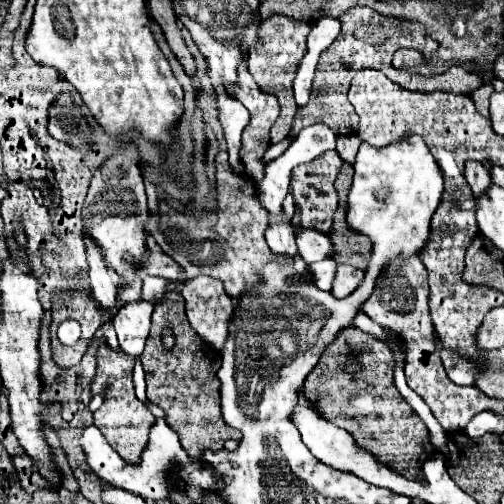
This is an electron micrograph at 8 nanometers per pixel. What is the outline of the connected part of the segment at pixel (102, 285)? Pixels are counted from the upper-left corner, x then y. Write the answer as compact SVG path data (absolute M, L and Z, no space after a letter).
M84 236L84 242L86 242L86 252L88 252L88 264L90 264L92 294L104 310L110 310L116 304L116 290L122 280L116 276L116 272L112 272L106 266L104 256L100 254L100 250L94 246L94 242L88 236Z

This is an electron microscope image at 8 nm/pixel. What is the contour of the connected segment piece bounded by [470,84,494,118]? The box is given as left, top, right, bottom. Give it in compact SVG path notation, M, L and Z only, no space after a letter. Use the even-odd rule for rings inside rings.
M482 84L482 90L474 90L470 96L472 100L476 102L476 110L482 114L482 116L490 116L488 112L488 102L490 102L490 94L492 94L492 84Z

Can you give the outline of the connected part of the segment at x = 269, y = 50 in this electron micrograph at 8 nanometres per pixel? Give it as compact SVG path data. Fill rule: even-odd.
M274 14L270 18L266 18L260 24L260 46L254 48L248 56L248 70L252 74L252 78L256 80L256 84L260 86L262 92L270 92L274 96L278 96L280 100L280 116L274 122L272 130L270 130L270 140L276 144L282 138L288 136L290 128L292 128L292 120L296 116L296 102L294 102L294 90L292 90L292 80L296 78L298 66L302 62L302 58L306 56L308 48L306 48L306 36L311 30L311 24L303 21L288 18L284 14Z

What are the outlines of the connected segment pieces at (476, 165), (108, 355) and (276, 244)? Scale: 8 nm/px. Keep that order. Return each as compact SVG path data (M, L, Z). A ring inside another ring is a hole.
M466 162L464 174L466 174L468 184L474 194L484 194L484 190L488 190L488 186L492 186L490 170L480 162Z
M102 346L98 350L98 372L92 380L92 394L98 394L104 388L108 388L104 404L94 412L94 424L104 434L106 442L126 462L138 462L140 452L144 450L148 440L148 428L154 424L154 416L144 408L144 404L134 394L132 368L134 368L134 360L128 354L114 352L110 346Z
M290 189L284 200L284 214L272 216L270 214L270 228L266 230L266 242L274 252L286 252L290 256L298 254L294 242L294 230L290 226L290 219L294 215L294 194Z

